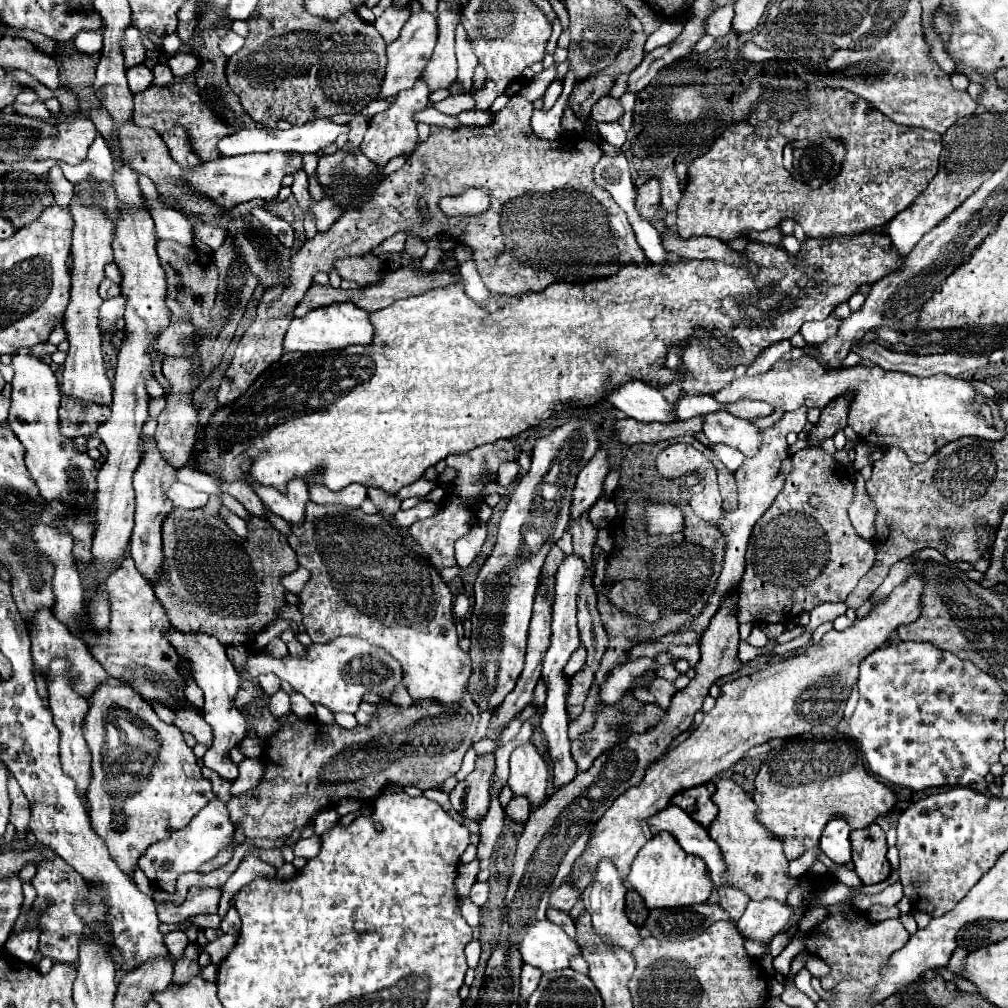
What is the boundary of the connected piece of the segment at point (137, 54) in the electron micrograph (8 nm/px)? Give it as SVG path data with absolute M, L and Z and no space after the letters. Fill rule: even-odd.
M127 28L123 34L123 62L125 68L133 68L145 62L145 48L141 44L141 32L137 28Z

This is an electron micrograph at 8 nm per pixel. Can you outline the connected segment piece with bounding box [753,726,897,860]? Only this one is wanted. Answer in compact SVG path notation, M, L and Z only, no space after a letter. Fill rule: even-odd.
M819 726L811 734L795 736L791 740L783 740L779 744L773 744L771 752L767 754L757 778L755 778L755 794L753 800L757 804L757 816L759 822L765 824L771 832L777 836L783 836L785 856L787 860L799 858L805 850L819 846L819 836L825 828L825 824L833 818L845 818L847 824L857 828L867 828L873 824L879 816L887 816L893 812L897 804L895 792L879 782L865 766L863 754L859 752L859 746L855 740L837 734L829 726ZM779 782L801 782L799 786L783 786Z

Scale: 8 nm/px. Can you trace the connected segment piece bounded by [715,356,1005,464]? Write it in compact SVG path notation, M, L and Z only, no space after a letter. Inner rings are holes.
M803 356L795 362L791 362L789 366L779 366L779 362L765 374L757 374L757 376L741 376L735 378L731 382L731 386L723 388L721 392L715 394L717 402L737 402L741 398L749 398L749 400L763 400L767 404L771 404L773 408L781 408L785 412L797 410L799 406L807 406L807 408L825 408L829 402L833 402L839 396L851 396L849 400L849 426L855 430L855 434L861 438L861 442L869 444L869 446L877 446L877 448L889 448L889 446L899 446L905 450L905 454L909 456L911 462L921 464L925 462L937 448L959 440L963 436L977 436L977 438L985 438L985 440L1001 440L1005 436L1003 428L991 428L985 424L983 416L977 414L977 410L981 408L977 404L977 390L959 378L951 378L945 374L937 374L937 376L911 376L911 374L899 374L899 372L887 372L883 368L879 368L873 362L863 362L851 368L825 368L823 364L819 364L817 360L813 360L811 356Z

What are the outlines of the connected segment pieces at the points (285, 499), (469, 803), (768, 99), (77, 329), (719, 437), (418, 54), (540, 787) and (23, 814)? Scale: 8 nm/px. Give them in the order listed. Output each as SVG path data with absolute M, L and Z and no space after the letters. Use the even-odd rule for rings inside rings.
M291 480L287 484L287 492L275 492L275 488L259 488L259 484L253 486L255 494L261 498L265 506L269 506L271 512L287 520L289 524L301 524L305 514L305 504L309 500L307 484L303 480Z
M495 754L477 756L475 770L453 788L451 804L453 808L471 820L479 820L489 810L489 784L495 772Z
M797 78L775 80L775 88L769 86L757 104L751 110L747 120L735 122L723 130L719 140L699 158L695 158L687 172L687 188L679 200L677 212L677 230L681 238L691 236L715 236L723 242L739 238L745 230L769 230L779 226L781 220L799 222L807 236L813 238L831 238L831 236L849 236L873 228L881 228L893 216L909 208L915 198L929 186L939 170L939 152L941 152L941 134L899 126L893 120L887 120L875 106L867 100L843 90L823 84L805 84ZM827 132L841 136L847 146L847 158L841 166L841 172L835 178L835 186L821 186L817 190L805 190L799 182L783 168L783 146L797 140L813 140Z
M87 178L73 188L71 200L71 212L73 212L73 246L71 246L71 258L73 258L73 276L71 276L71 300L67 304L67 312L63 316L63 324L67 330L67 340L71 344L69 356L63 364L63 378L61 378L61 394L73 396L77 400L91 400L95 404L111 404L111 380L105 374L103 354L101 354L101 330L99 330L99 308L103 304L103 298L99 296L97 288L99 282L105 278L103 268L107 262L113 262L113 224L107 220L104 212L105 201L100 197L102 183L95 178ZM81 192L89 192L92 195L90 201L81 200L78 195Z
M715 412L705 414L703 432L711 442L723 442L729 446L739 448L745 456L755 456L759 450L761 440L761 428L757 428L751 420L735 418L727 412Z
M427 10L411 14L411 18L407 20L407 24L401 30L401 36L393 44L387 46L387 68L385 68L385 78L383 78L383 86L379 90L377 100L397 96L399 92L411 88L415 84L415 80L423 74L423 70L425 70L425 66L427 66L427 62L433 54L435 42L437 42L437 22L435 22L435 18Z
M531 742L519 746L511 754L511 776L507 786L513 796L525 796L531 806L537 806L547 798L547 780L549 768Z
M9 776L7 782L7 790L9 790L9 798L11 798L11 824L15 826L17 832L27 832L29 830L29 800L25 798L23 790L19 788L15 776Z

